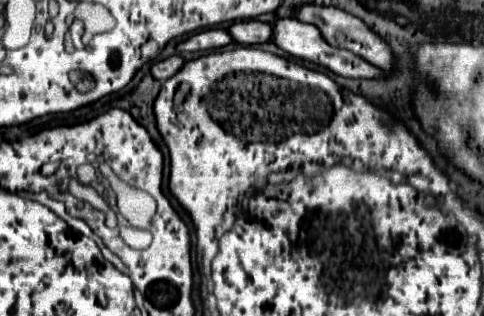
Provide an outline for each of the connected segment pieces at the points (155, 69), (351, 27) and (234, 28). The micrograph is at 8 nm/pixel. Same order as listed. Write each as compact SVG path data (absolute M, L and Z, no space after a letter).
M170 56L170 58L166 58L166 60L156 62L156 64L150 68L150 74L152 74L152 78L164 82L166 78L174 76L174 74L180 70L182 64L184 64L184 60L182 60L180 56Z
M300 4L300 6L296 6L294 8L294 18L300 20L300 22L314 24L316 28L320 28L324 40L330 46L350 50L356 56L368 60L370 64L380 66L384 70L390 70L390 66L392 66L392 52L390 52L390 48L360 18L356 18L356 16L352 16L352 14L348 14L348 12L340 10L340 8L334 8L334 6L316 6L316 4Z
M244 20L244 22L230 24L228 34L232 36L234 42L252 46L252 44L268 42L272 28L270 28L270 24L264 24L264 22L258 22L258 20Z

